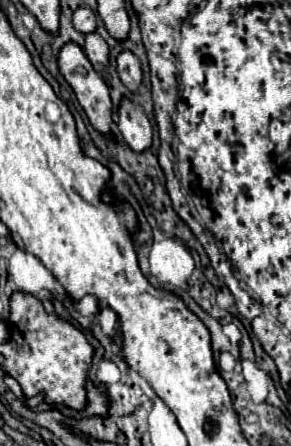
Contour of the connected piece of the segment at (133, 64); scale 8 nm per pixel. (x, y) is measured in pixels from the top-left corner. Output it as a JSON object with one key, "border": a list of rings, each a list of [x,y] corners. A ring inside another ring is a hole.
{"border":[[[129,50],[121,52],[117,58],[117,72],[121,82],[135,94],[141,86],[141,78],[143,78],[143,70],[141,70],[141,62],[135,54],[131,54]]]}

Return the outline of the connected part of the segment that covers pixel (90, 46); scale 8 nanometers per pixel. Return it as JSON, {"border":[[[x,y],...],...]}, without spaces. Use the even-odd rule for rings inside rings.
{"border":[[[91,32],[85,36],[85,56],[89,58],[89,62],[93,64],[93,68],[97,72],[103,72],[103,68],[107,66],[109,62],[109,48],[107,48],[107,42],[97,34],[97,32]]]}

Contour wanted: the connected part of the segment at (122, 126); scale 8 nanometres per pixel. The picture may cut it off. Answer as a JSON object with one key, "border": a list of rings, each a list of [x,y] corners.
{"border":[[[123,100],[121,108],[119,108],[119,130],[123,134],[123,140],[127,142],[127,146],[133,152],[145,152],[151,146],[151,138],[153,138],[153,130],[151,130],[151,122],[145,116],[143,108]]]}

